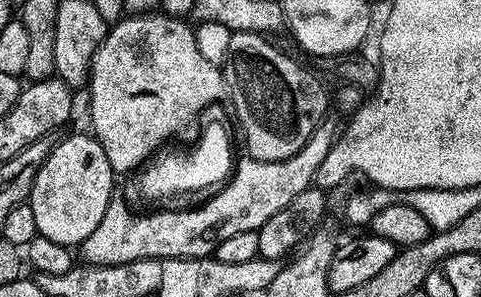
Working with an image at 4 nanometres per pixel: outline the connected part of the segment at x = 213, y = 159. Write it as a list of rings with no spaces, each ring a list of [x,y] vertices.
[[[211,121],[203,129],[199,141],[189,151],[169,153],[148,164],[141,177],[141,193],[151,201],[161,201],[177,195],[214,188],[230,178],[235,156],[231,147],[231,137],[226,125],[221,121]]]

